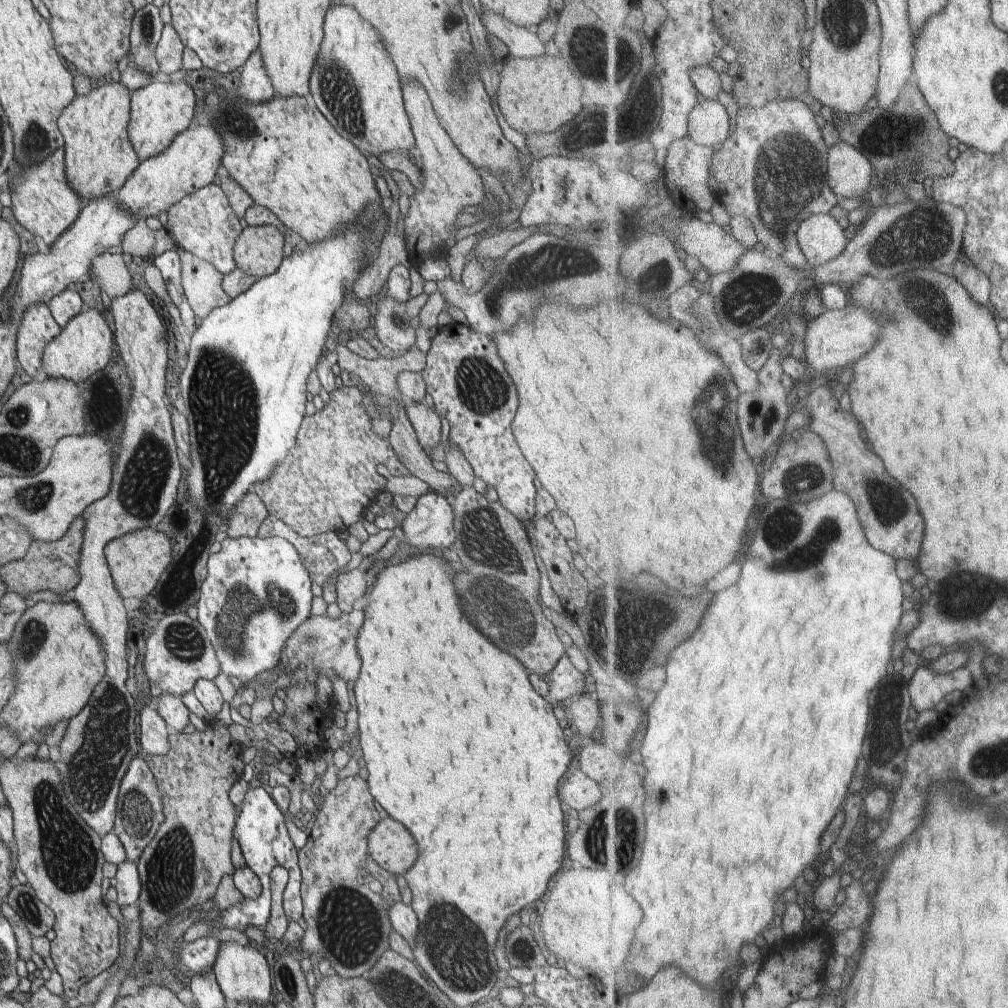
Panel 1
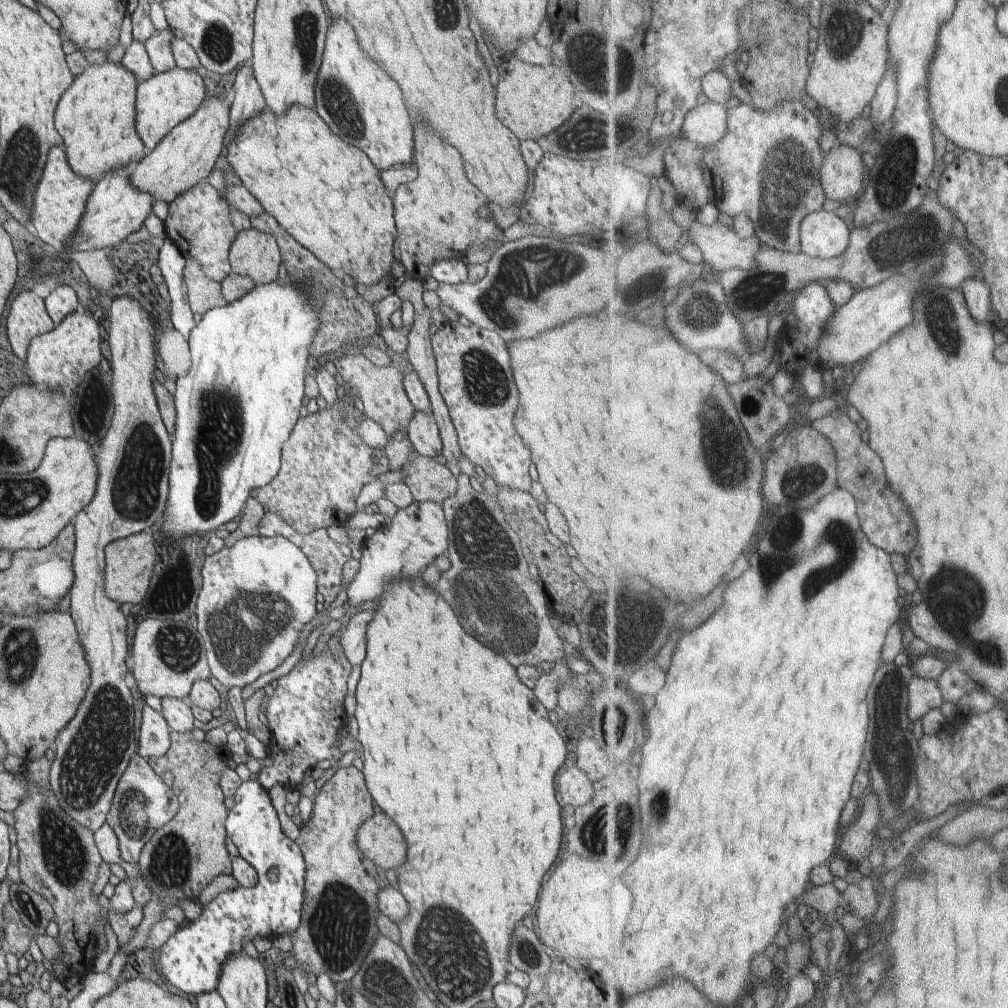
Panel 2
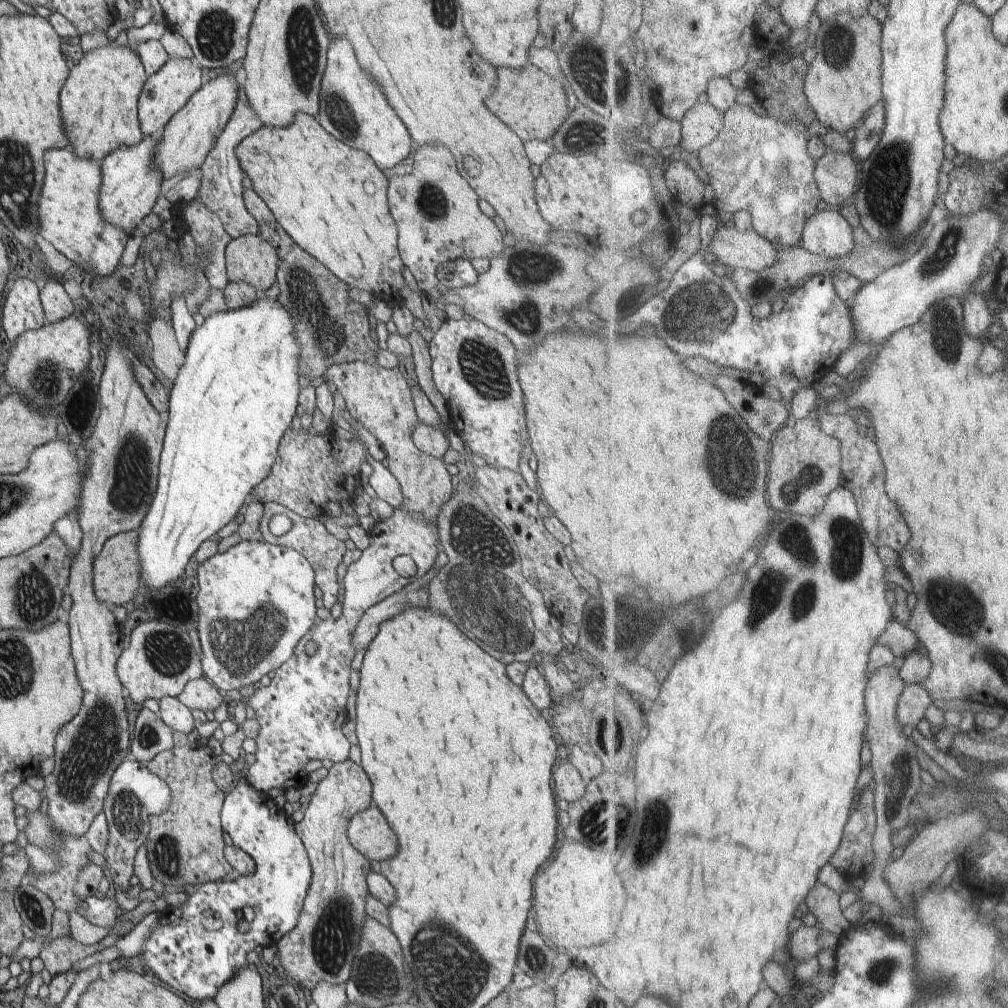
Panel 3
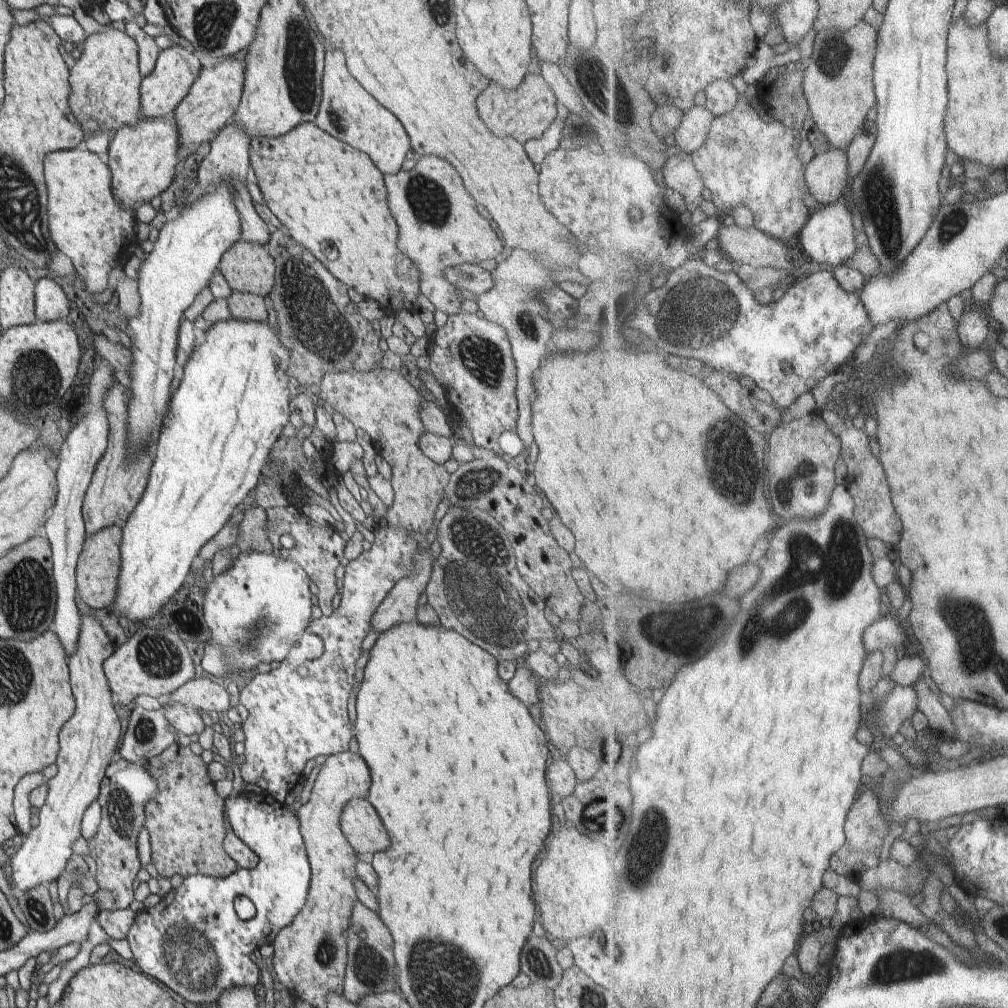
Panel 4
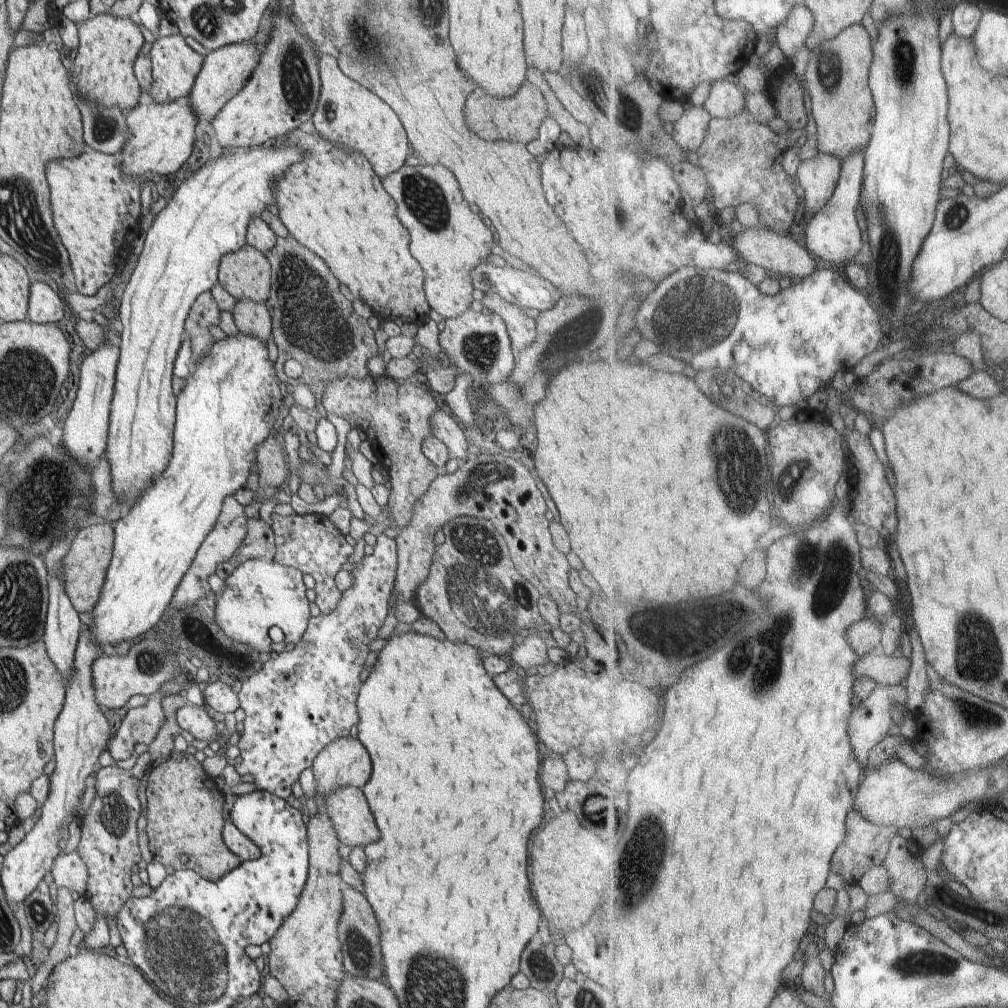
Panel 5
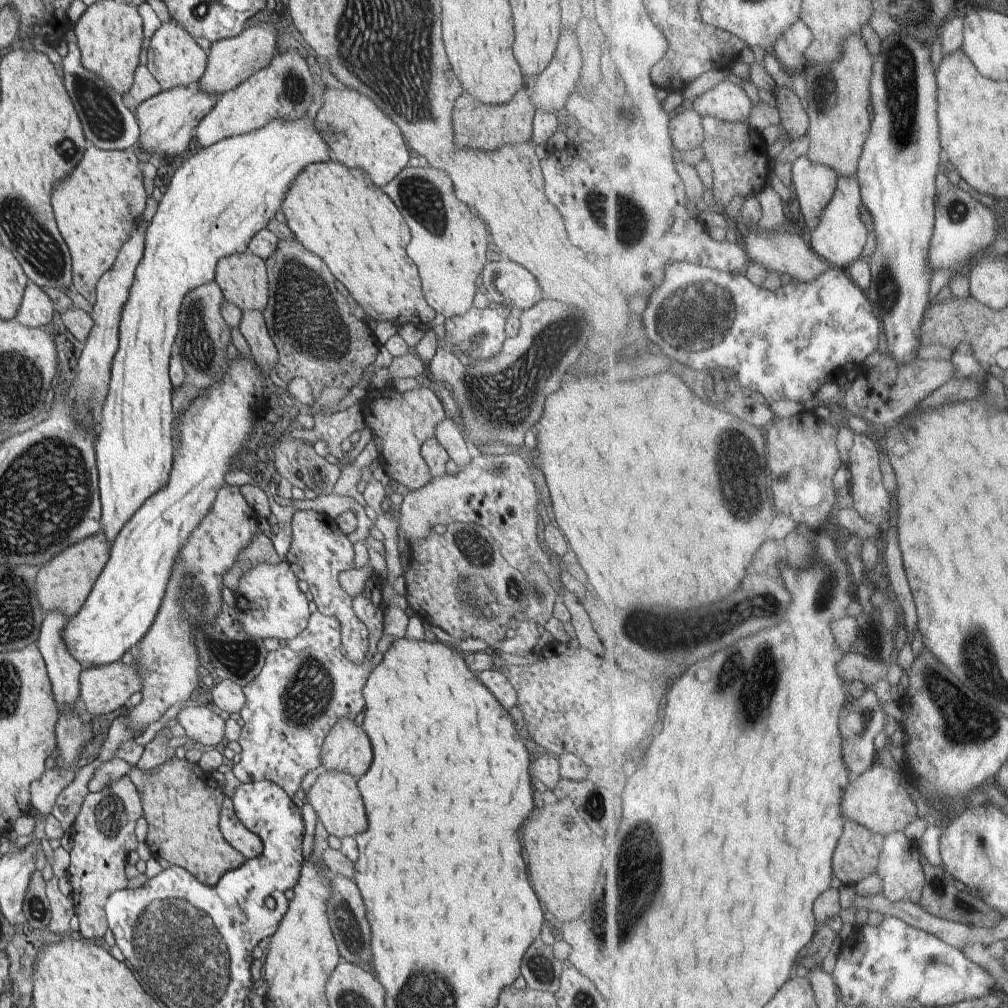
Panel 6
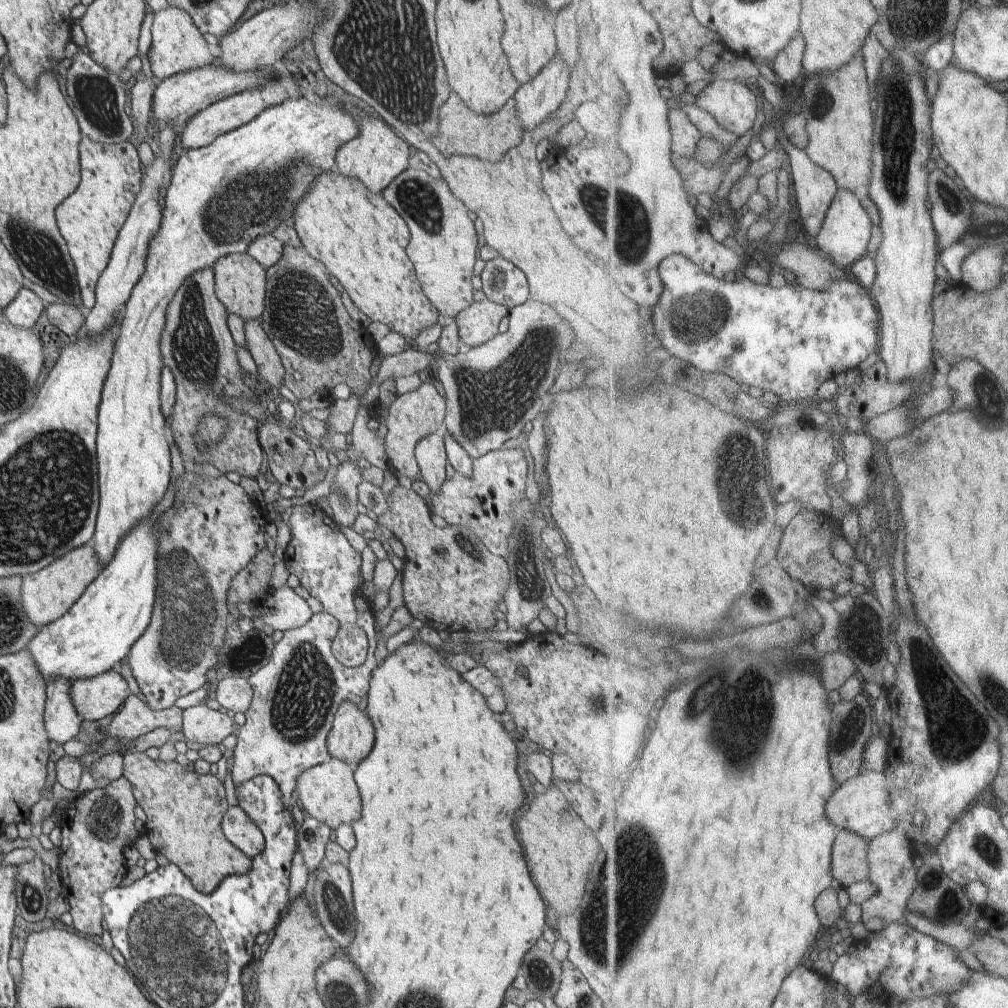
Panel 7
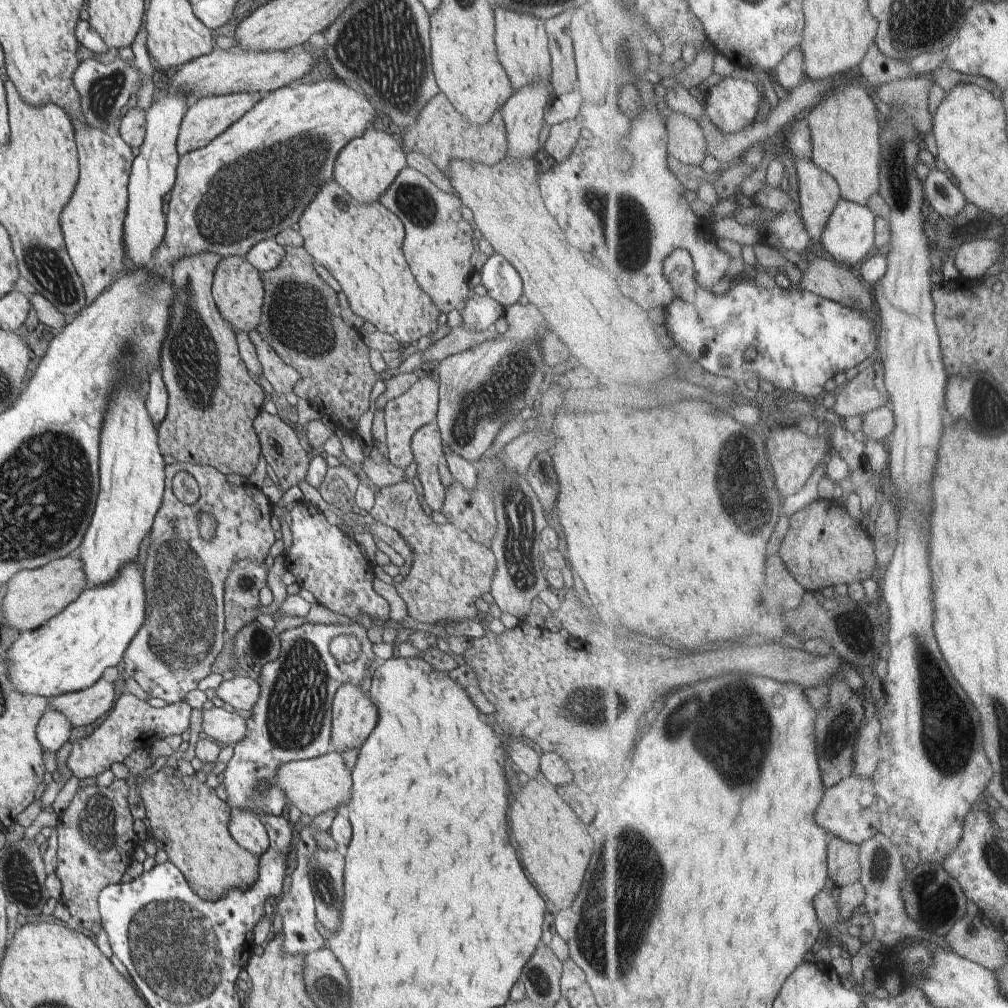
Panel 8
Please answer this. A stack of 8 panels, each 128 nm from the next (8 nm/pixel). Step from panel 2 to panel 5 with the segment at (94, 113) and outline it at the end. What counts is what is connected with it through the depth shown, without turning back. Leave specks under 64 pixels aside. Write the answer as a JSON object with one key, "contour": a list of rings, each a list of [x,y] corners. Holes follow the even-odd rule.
{"contour":[[[109,12],[90,16],[79,28],[79,46],[70,71],[73,92],[88,103],[117,108],[126,118],[144,100],[144,92],[133,69],[142,46],[144,37],[139,26],[128,17],[114,18]]]}

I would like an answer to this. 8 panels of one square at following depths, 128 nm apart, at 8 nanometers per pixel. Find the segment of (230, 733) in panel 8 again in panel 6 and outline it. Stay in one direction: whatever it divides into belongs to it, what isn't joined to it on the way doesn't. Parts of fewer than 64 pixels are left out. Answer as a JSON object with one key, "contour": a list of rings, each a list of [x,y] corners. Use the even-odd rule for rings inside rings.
{"contour":[[[208,705],[188,706],[180,709],[175,719],[184,728],[192,742],[221,748],[225,721]]]}

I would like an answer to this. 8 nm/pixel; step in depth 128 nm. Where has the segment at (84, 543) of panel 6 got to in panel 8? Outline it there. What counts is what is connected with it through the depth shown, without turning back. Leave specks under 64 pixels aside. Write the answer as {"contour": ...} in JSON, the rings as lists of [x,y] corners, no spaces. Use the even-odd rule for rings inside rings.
{"contour":[[[74,552],[44,566],[18,572],[4,586],[6,592],[3,598],[3,615],[9,625],[17,628],[20,633],[37,629],[74,602],[87,586],[83,560]]]}

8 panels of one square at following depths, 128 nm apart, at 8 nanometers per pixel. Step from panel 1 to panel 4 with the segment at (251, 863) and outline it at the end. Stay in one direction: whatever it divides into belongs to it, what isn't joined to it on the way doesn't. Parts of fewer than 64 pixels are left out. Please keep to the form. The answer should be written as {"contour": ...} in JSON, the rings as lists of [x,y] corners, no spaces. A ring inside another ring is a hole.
{"contour":[[[244,791],[225,800],[224,812],[233,833],[258,856],[257,867],[237,868],[230,876],[222,878],[200,873],[184,878],[182,885],[172,888],[157,906],[138,912],[127,934],[133,952],[132,959],[141,972],[158,978],[160,983],[166,984],[186,1000],[198,1005],[216,1002],[223,990],[244,985],[254,987],[260,982],[262,965],[253,963],[250,954],[262,945],[273,944],[278,933],[294,920],[306,904],[311,883],[311,866],[299,829],[300,823],[285,803],[278,802],[266,791]],[[238,896],[246,896],[252,900],[252,904],[257,908],[256,916],[236,916],[234,900]]]}

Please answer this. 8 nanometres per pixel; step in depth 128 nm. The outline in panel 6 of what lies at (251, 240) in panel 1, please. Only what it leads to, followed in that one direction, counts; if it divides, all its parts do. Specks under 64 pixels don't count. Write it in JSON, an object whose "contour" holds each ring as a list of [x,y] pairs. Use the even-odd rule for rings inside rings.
{"contour":[[[249,250],[221,258],[215,281],[223,298],[242,312],[263,311],[268,304],[269,274],[265,260]]]}

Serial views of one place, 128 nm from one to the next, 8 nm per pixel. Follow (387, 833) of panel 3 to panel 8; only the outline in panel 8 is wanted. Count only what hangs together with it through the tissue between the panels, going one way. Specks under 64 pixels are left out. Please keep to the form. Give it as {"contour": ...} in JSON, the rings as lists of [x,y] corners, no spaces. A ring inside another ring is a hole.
{"contour":[[[335,751],[315,759],[302,759],[283,765],[277,771],[277,783],[283,788],[290,804],[311,817],[317,817],[326,811],[334,811],[336,814],[345,812],[352,798],[351,770],[343,756]]]}

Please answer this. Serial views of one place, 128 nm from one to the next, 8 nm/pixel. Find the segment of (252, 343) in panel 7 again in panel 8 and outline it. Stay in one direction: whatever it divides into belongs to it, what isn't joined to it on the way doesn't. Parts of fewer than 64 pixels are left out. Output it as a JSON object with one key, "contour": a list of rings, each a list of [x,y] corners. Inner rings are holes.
{"contour":[[[256,329],[250,332],[250,340],[254,343],[260,361],[262,376],[272,384],[276,393],[291,392],[294,384],[302,378],[300,373],[286,364]]]}

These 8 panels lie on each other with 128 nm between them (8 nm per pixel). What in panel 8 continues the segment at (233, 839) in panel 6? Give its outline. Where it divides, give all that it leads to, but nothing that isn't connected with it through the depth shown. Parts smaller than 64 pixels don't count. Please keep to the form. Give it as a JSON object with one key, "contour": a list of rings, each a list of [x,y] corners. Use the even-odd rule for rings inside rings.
{"contour":[[[234,807],[231,809],[228,830],[244,850],[259,859],[270,844],[268,833],[256,812]]]}

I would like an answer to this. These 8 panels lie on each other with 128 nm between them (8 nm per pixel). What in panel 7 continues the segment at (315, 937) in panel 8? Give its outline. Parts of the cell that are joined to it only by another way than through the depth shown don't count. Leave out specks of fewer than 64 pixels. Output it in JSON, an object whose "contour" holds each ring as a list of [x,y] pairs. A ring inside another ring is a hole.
{"contour":[[[312,817],[307,818],[297,829],[297,851],[302,854],[309,872],[318,868],[325,858],[330,830],[327,824]]]}

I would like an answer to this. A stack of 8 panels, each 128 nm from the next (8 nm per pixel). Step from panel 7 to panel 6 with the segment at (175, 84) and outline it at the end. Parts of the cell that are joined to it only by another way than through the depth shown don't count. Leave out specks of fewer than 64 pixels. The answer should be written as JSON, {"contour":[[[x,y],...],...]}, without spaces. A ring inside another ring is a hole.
{"contour":[[[199,82],[185,87],[174,87],[169,91],[161,91],[152,98],[136,105],[136,120],[139,124],[140,138],[137,144],[144,152],[152,156],[152,160],[176,158],[186,152],[192,137],[195,136],[197,124],[214,108],[215,95],[208,95],[199,89]]]}

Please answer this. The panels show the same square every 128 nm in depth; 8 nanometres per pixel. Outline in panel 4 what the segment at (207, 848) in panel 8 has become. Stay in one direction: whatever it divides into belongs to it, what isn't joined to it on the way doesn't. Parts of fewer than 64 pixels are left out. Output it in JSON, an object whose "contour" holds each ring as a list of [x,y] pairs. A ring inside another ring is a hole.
{"contour":[[[172,743],[164,752],[149,760],[150,774],[157,780],[159,793],[145,806],[145,826],[150,835],[151,863],[159,876],[168,877],[180,874],[184,878],[201,875],[211,877],[227,877],[236,869],[237,864],[232,860],[223,847],[226,836],[224,827],[225,799],[220,797],[214,789],[215,783],[209,777],[209,766],[200,755],[196,755],[188,746],[178,746],[174,750]]]}

